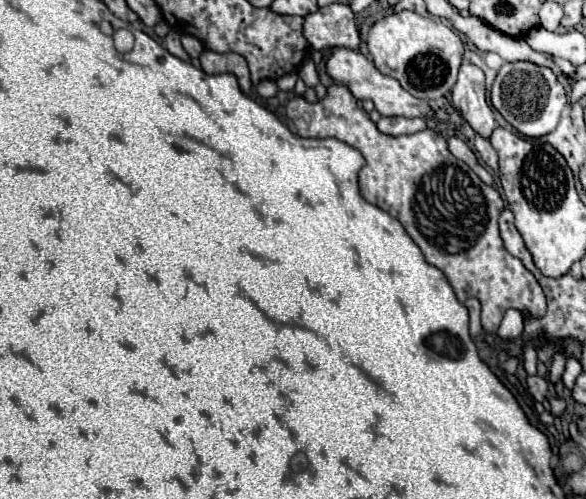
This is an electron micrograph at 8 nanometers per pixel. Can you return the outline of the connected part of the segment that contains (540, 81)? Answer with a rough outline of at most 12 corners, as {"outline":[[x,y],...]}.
{"outline":[[504,63],[490,95],[526,137],[554,131],[568,105],[548,67]]}

